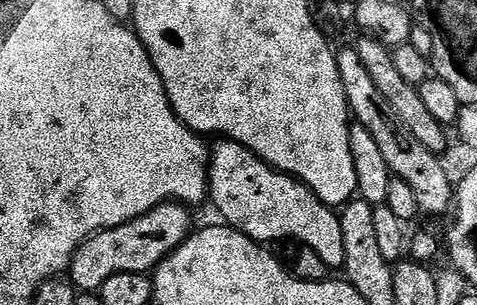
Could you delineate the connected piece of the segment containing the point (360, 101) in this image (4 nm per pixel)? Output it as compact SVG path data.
M349 46L342 52L338 51L336 57L339 78L343 82L343 90L349 103L352 119L356 123L367 126L367 131L375 137L379 151L382 152L383 159L386 160L394 177L406 180L410 184L419 212L425 216L426 214L441 216L448 208L450 211L455 200L455 184L454 181L449 181L449 176L441 165L442 157L438 153L427 150L425 146L419 146L419 142L415 142L410 132L398 124L397 115L391 110L387 98L383 98L383 94L379 94L379 89L375 87L375 82L371 82L367 69L359 59L356 47Z

